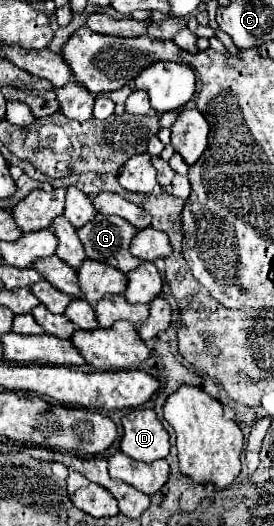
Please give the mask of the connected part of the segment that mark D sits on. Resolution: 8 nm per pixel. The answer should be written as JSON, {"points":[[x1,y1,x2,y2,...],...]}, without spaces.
{"points":[[135,409,121,419,121,451,137,461,163,459,169,453,169,433,153,409]]}

